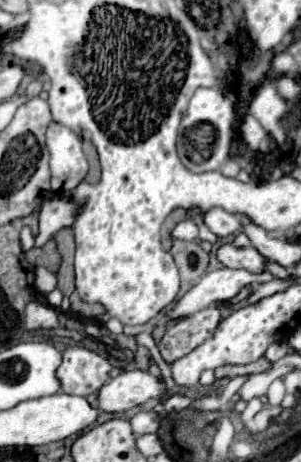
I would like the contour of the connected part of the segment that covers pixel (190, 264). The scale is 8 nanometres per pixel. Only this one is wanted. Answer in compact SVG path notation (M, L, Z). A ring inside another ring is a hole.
M174 240L172 248L170 248L170 254L172 254L172 258L174 258L176 266L178 266L178 272L180 272L180 280L182 280L180 294L184 294L206 272L206 268L208 268L208 252L204 252L198 242Z

